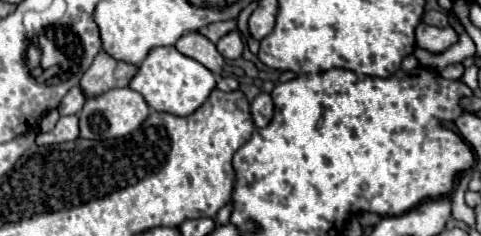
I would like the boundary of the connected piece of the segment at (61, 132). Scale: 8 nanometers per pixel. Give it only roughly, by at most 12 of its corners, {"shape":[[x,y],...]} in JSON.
{"shape":[[63,116],[55,128],[37,136],[37,144],[59,144],[79,138],[79,118]]}

